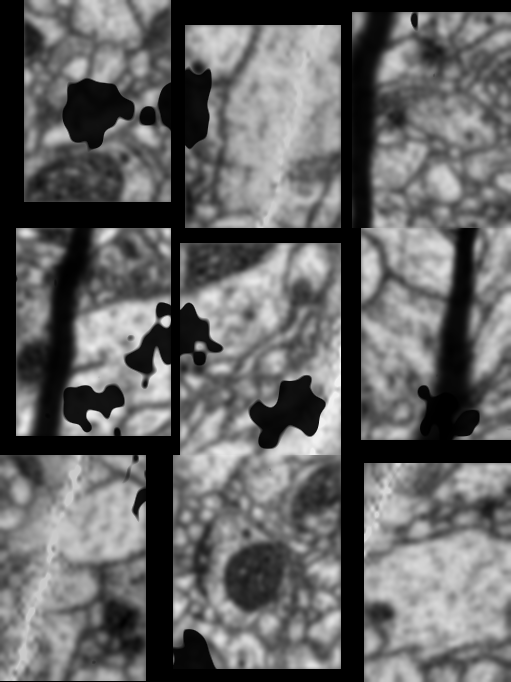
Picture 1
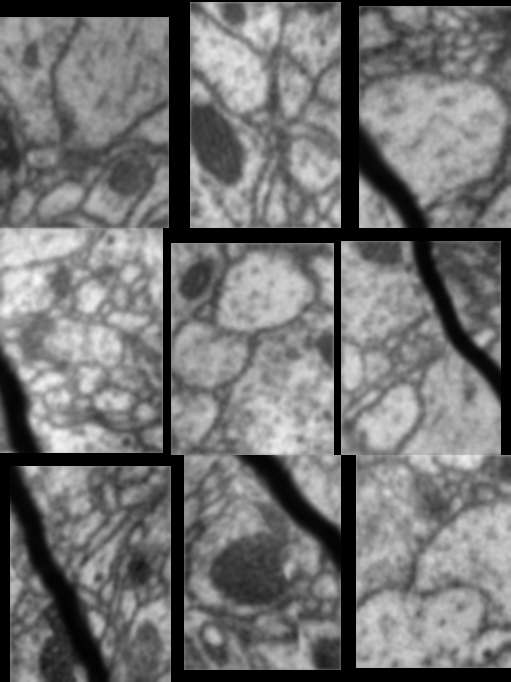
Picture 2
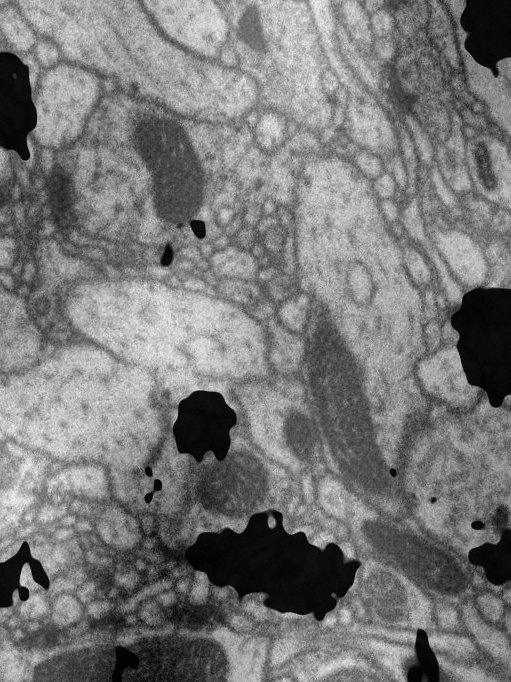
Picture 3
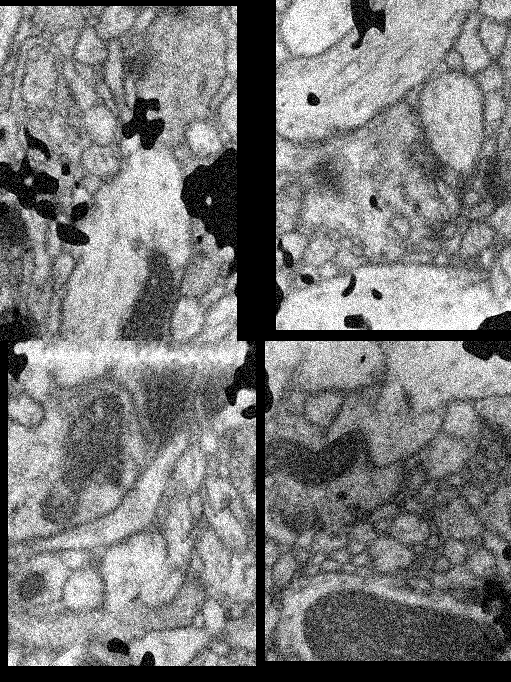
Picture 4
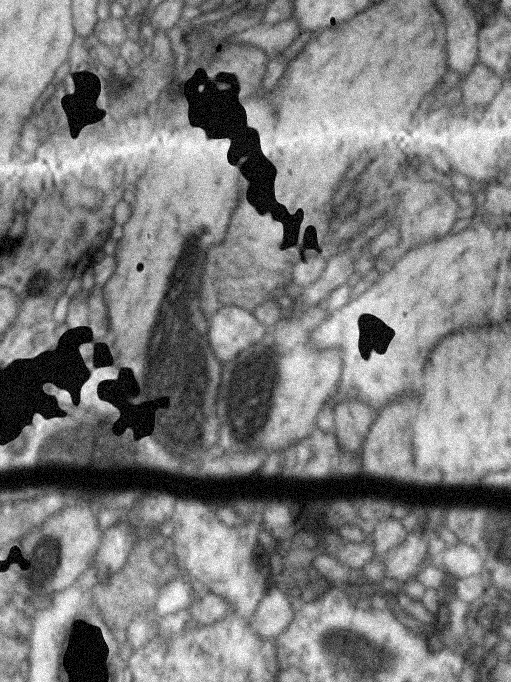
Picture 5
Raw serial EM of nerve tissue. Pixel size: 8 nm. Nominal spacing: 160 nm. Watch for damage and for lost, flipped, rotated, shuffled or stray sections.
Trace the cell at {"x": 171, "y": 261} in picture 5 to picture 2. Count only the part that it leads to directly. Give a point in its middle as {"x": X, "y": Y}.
{"x": 133, "y": 53}

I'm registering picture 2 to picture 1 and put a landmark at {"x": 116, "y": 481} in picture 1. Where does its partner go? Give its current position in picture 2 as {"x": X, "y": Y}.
{"x": 250, "y": 268}

